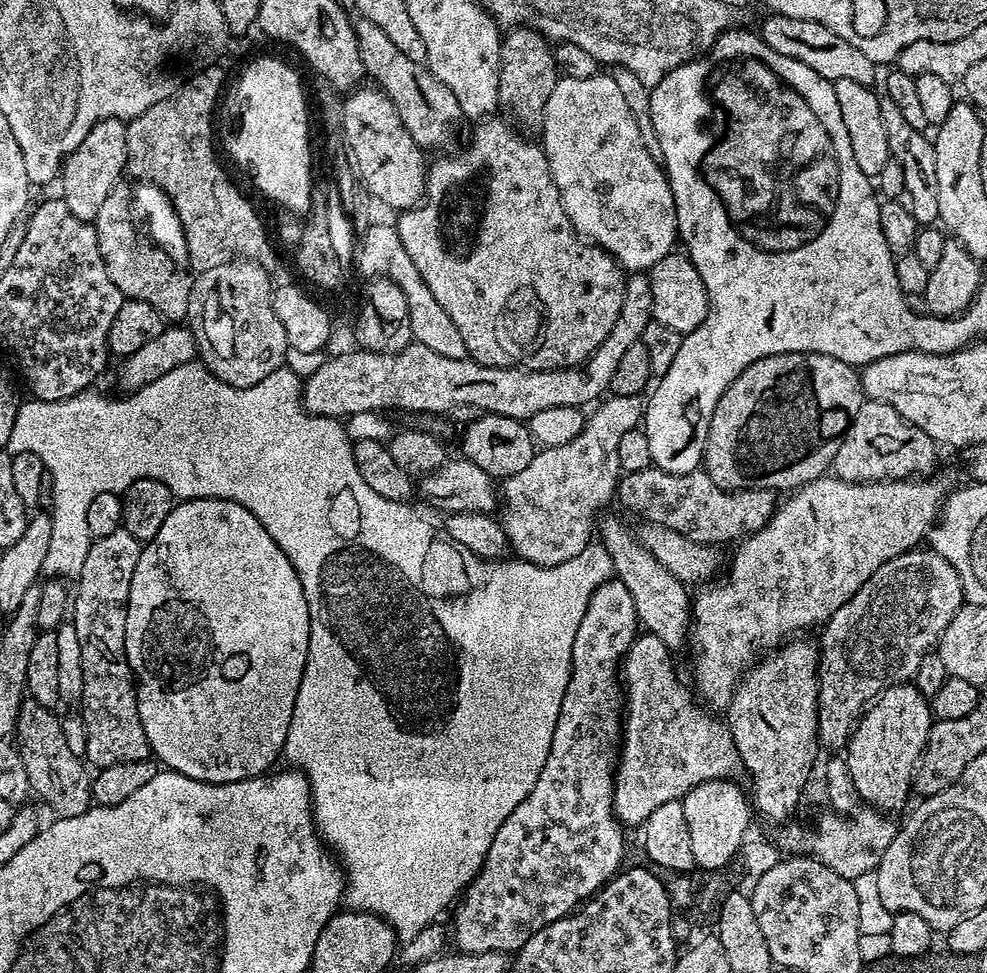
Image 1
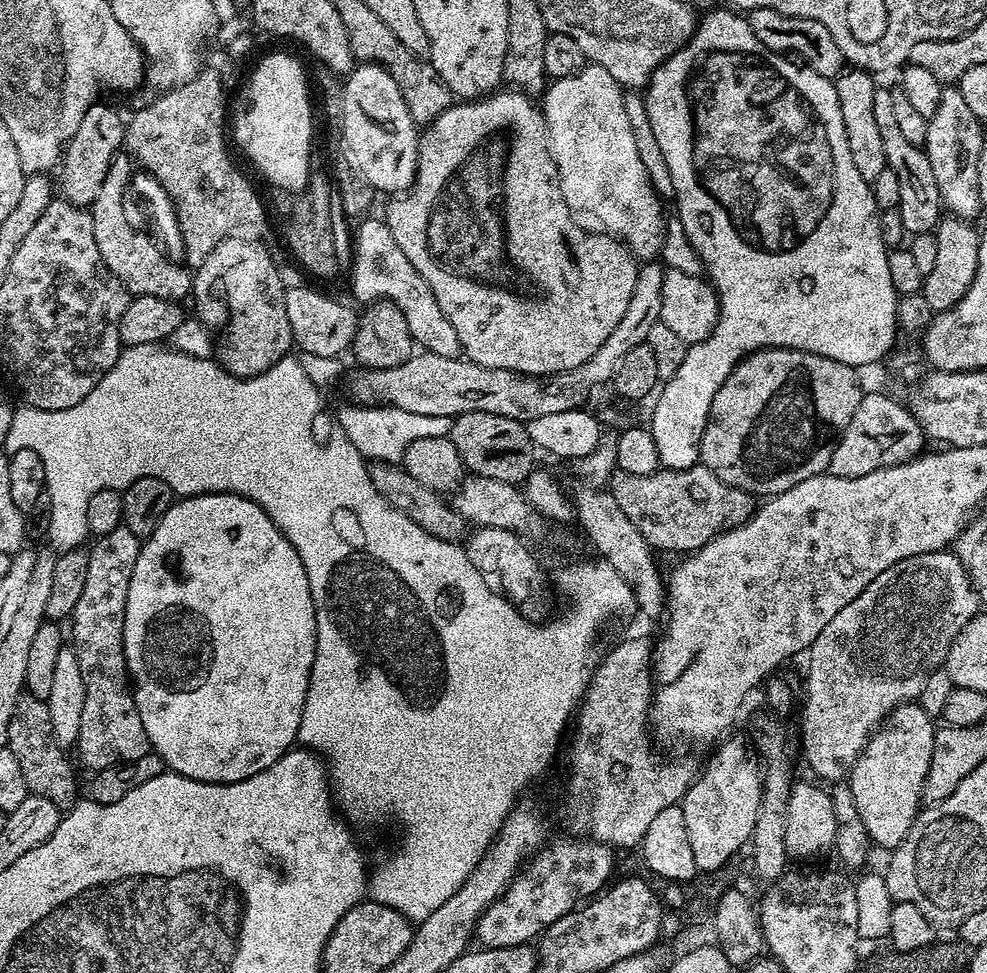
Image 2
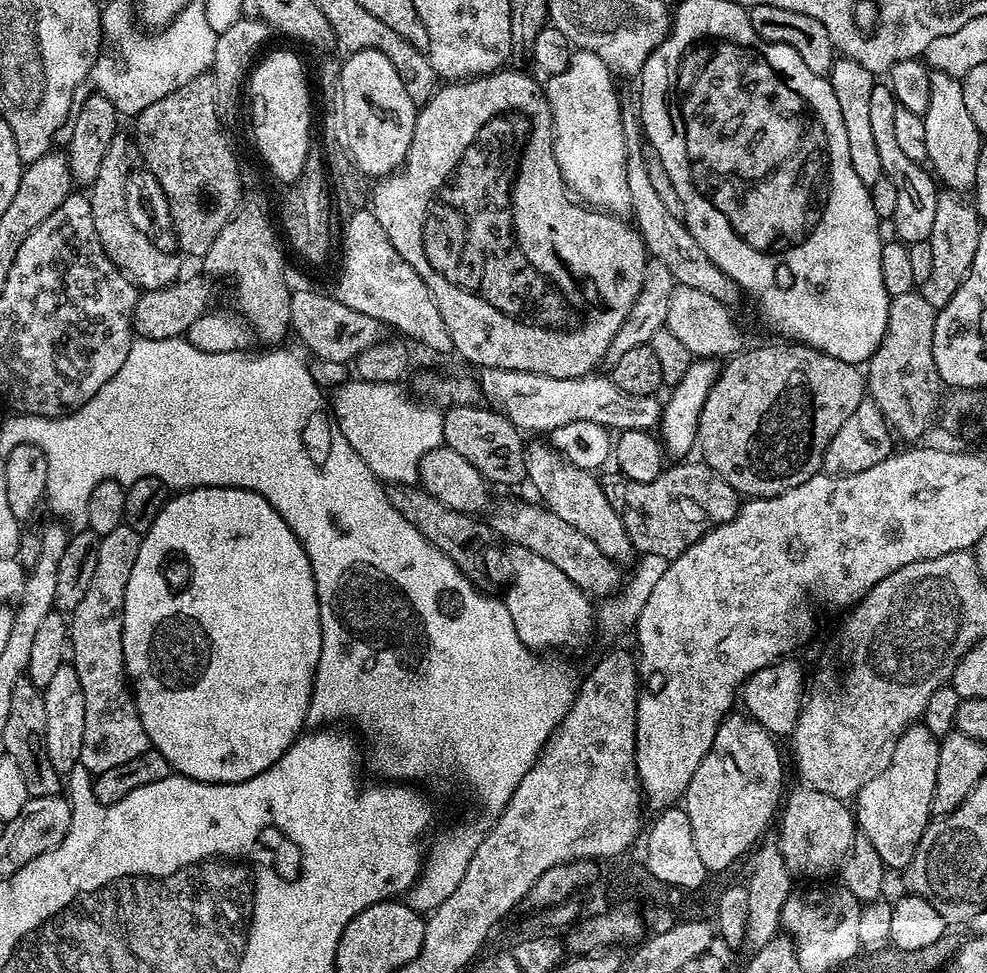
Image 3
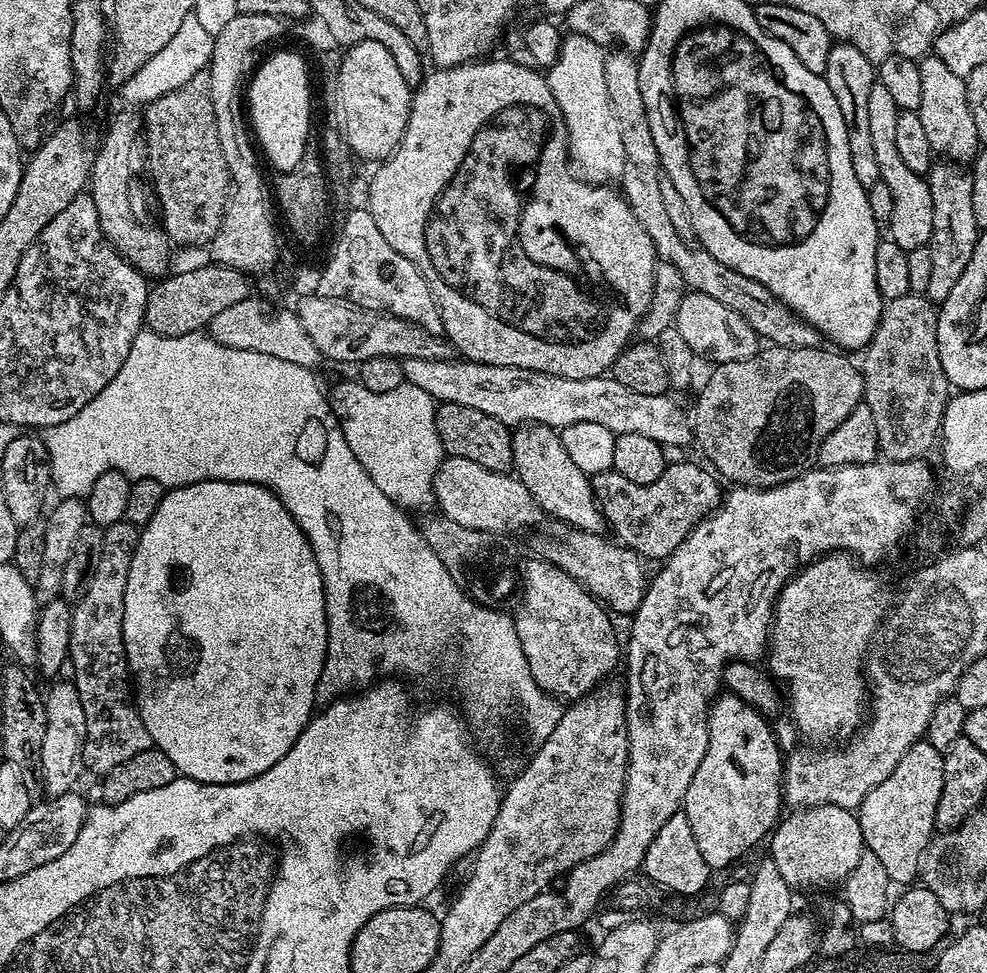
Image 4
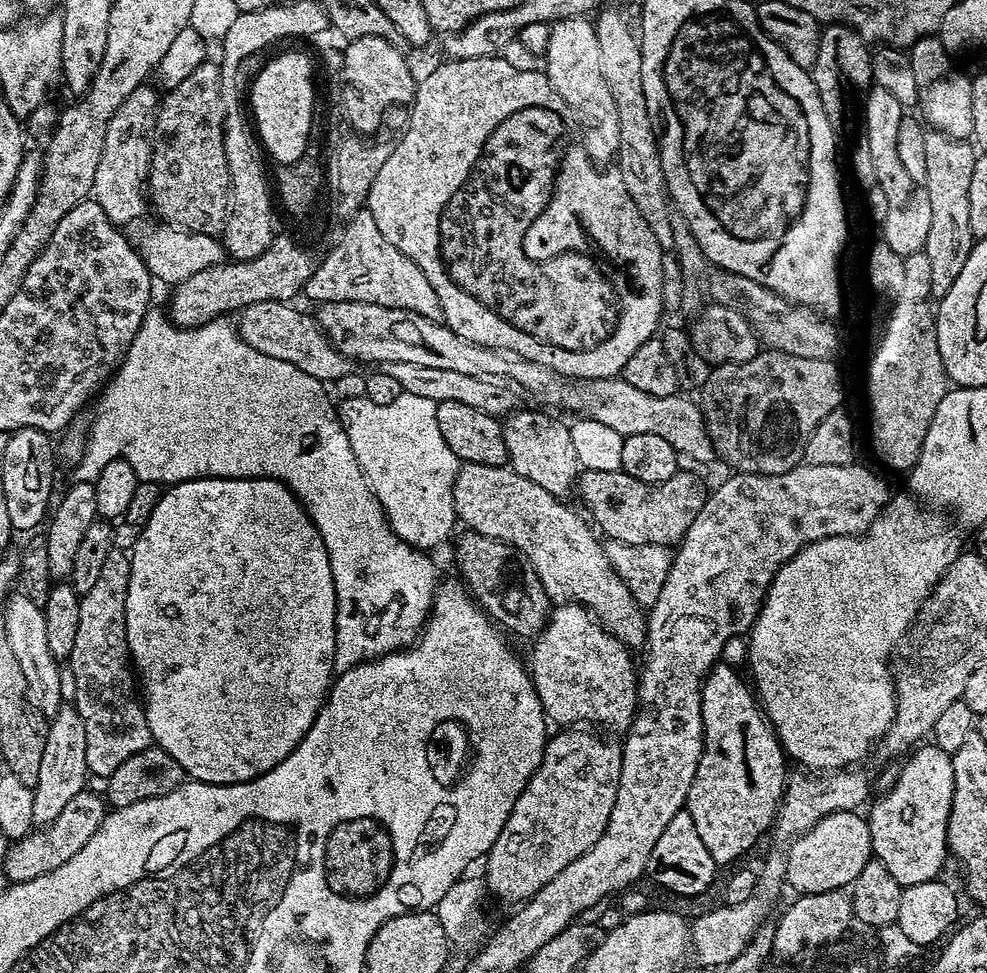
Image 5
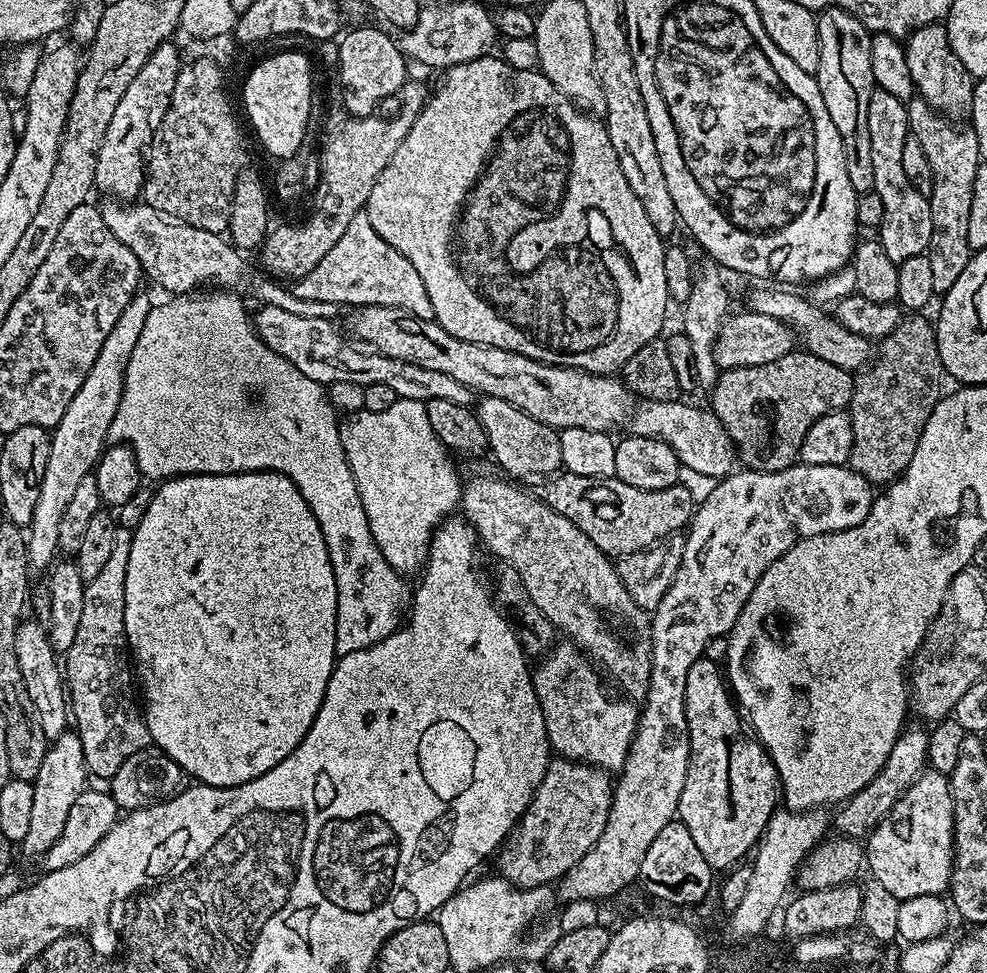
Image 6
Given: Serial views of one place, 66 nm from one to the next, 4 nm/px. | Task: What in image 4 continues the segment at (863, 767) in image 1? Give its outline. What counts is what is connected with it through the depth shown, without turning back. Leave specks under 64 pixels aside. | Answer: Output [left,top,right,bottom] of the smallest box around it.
[858,739,944,886]

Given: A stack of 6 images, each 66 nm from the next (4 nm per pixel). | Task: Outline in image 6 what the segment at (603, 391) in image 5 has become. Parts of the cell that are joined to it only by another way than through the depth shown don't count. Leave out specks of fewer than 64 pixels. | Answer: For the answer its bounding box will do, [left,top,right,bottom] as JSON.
[630,399,738,478]

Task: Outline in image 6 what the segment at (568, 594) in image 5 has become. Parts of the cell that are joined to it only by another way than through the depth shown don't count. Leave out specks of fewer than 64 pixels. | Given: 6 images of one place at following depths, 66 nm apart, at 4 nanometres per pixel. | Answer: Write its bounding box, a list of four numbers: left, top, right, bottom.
[459,480,652,701]

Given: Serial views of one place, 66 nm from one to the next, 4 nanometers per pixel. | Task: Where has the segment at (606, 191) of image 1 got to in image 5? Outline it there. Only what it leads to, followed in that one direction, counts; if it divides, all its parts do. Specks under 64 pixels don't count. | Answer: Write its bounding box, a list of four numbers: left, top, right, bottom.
[542,14,618,157]

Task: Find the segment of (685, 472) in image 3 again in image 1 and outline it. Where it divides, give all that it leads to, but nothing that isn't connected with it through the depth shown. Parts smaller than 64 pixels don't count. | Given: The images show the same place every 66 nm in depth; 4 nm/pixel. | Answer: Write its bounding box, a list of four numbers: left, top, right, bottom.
[618,466,777,546]

